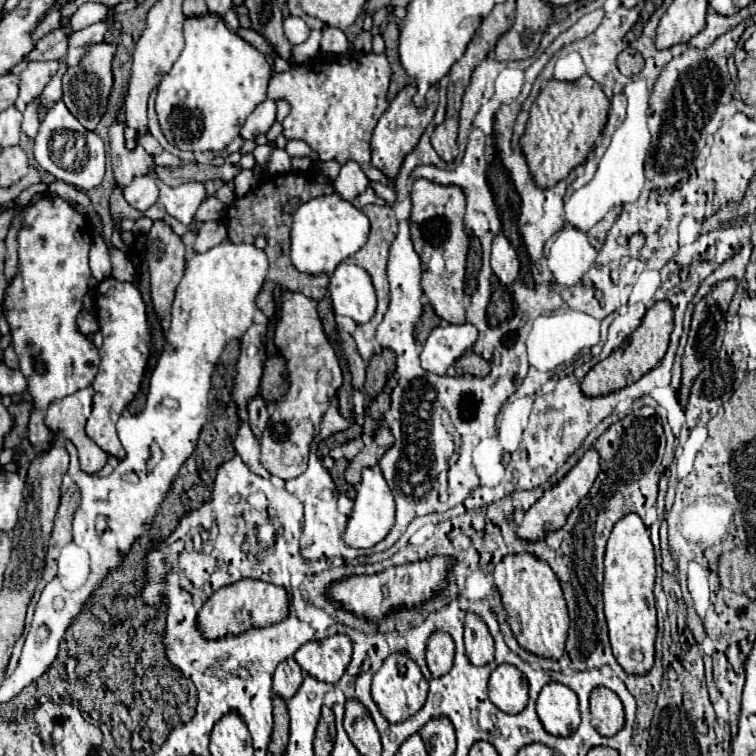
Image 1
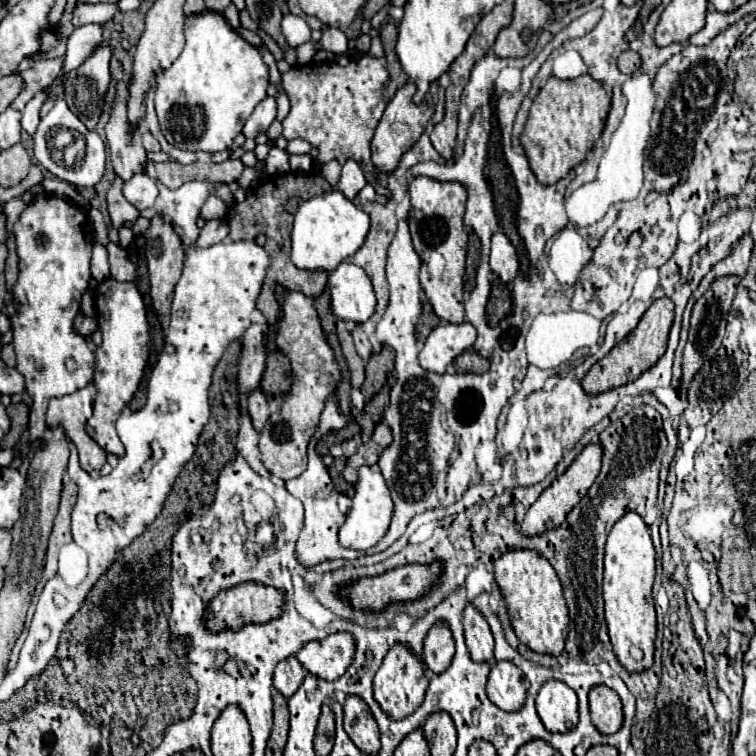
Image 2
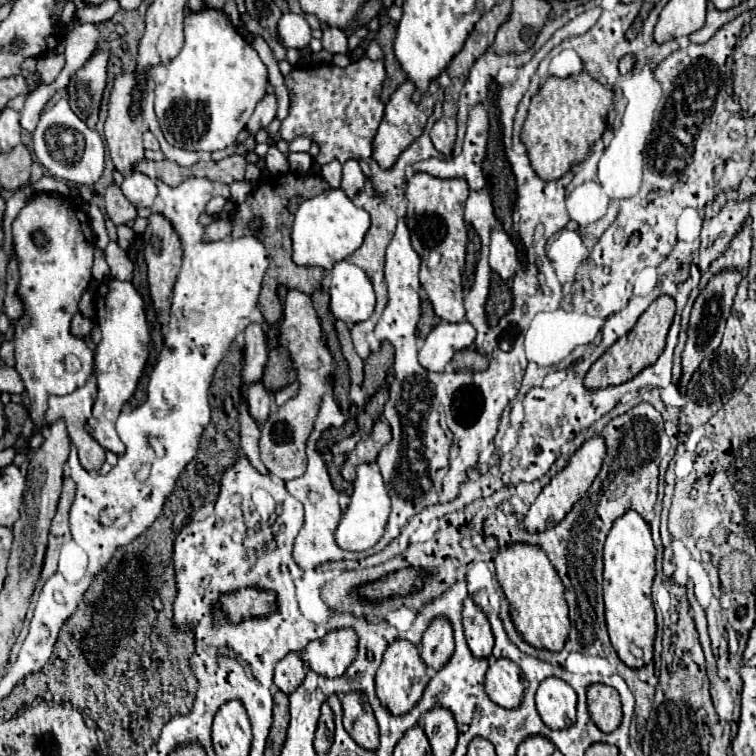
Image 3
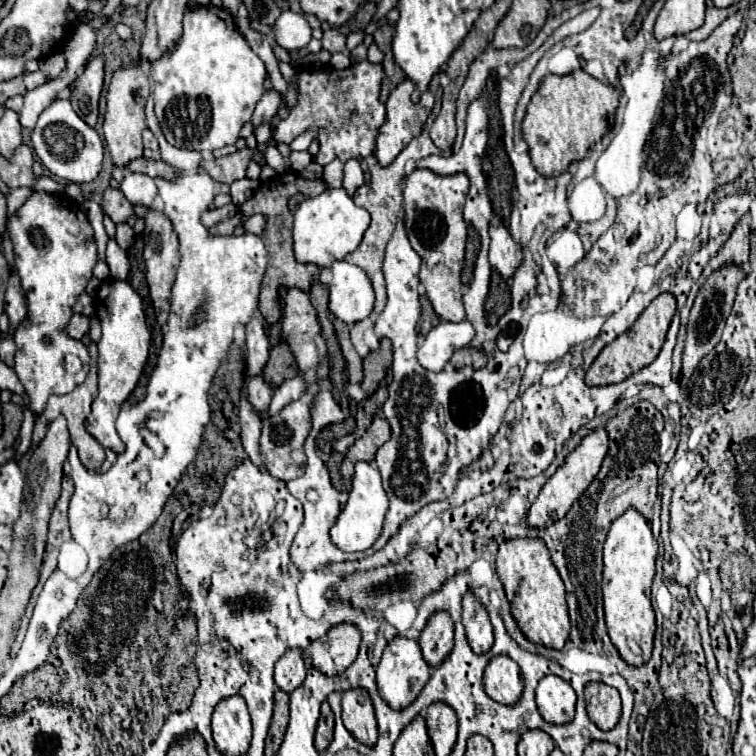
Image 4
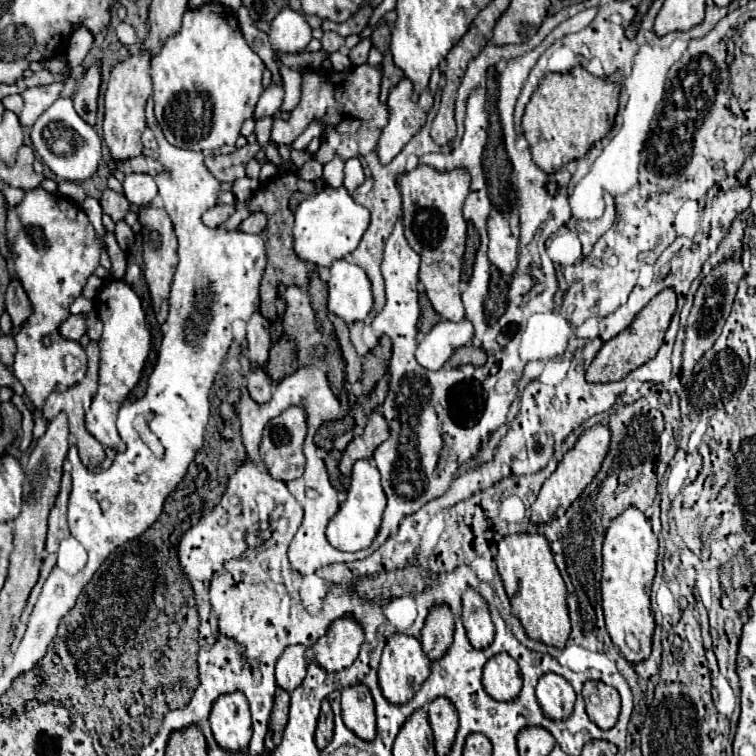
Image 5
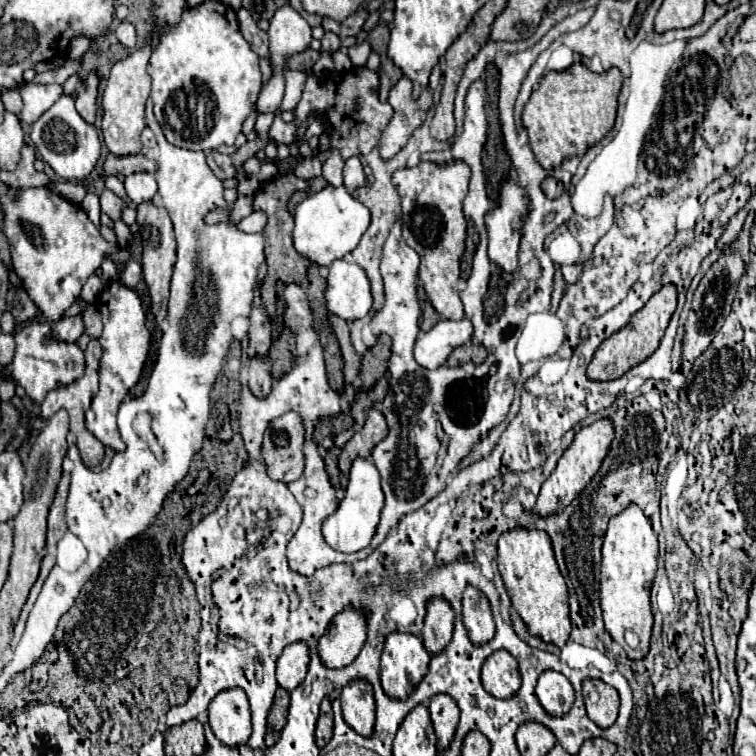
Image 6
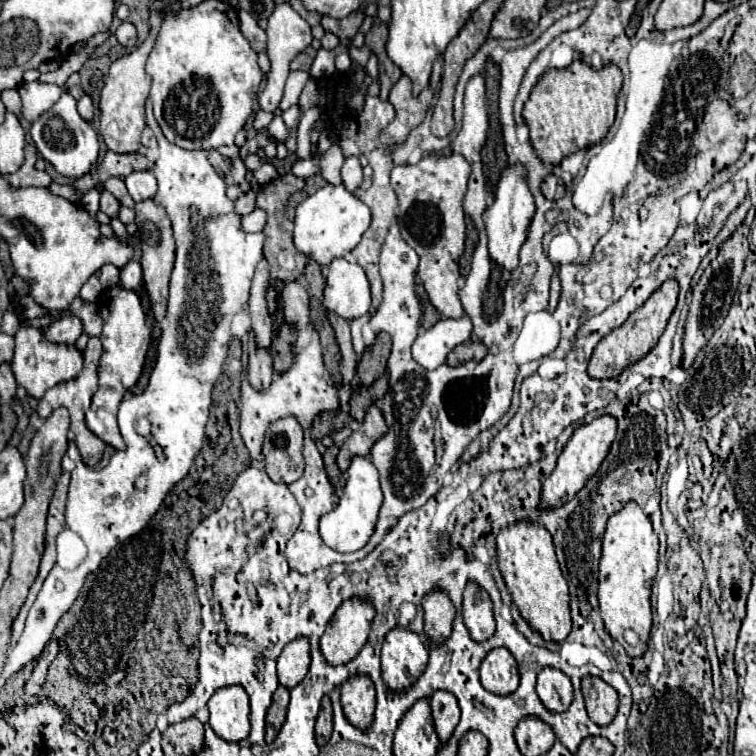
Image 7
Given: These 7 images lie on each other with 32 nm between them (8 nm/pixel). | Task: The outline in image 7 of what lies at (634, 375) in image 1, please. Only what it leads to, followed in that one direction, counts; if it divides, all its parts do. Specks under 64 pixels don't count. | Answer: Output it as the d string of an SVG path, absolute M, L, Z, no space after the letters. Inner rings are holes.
M668 280L664 282L646 302L644 306L640 306L636 312L630 314L628 322L620 328L616 328L612 334L608 334L606 338L600 340L600 344L596 346L590 364L588 364L588 376L596 378L596 380L606 380L606 378L616 378L620 376L628 366L632 366L634 362L638 362L640 358L644 358L660 340L660 336L664 334L664 328L668 324L668 318L672 316L674 308L676 308L676 298L678 298L678 284L676 280Z

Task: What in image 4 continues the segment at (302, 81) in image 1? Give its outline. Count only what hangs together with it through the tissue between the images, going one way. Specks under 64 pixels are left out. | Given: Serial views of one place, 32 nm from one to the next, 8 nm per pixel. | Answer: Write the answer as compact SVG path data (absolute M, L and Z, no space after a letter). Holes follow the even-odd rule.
M368 60L354 62L344 70L322 66L310 70L296 70L296 90L298 102L290 108L286 120L280 120L274 132L276 142L290 144L296 136L316 128L316 140L320 152L316 156L318 164L328 164L334 158L346 162L350 158L365 158L372 154L378 128L386 118L386 108L380 102L380 84L384 78L382 64L372 64Z

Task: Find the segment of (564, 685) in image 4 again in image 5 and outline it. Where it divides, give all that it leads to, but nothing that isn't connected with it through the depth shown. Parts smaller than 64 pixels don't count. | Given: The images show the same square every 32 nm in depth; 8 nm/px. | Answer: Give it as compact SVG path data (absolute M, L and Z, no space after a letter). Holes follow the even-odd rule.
M544 674L536 686L536 700L548 720L566 720L572 716L576 692L558 674Z

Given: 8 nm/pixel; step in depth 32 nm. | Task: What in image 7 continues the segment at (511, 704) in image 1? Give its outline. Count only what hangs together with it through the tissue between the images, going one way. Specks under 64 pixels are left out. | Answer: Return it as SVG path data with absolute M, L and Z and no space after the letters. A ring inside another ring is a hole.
M506 648L488 652L480 666L480 680L482 686L496 696L512 694L520 684L520 672L514 656Z

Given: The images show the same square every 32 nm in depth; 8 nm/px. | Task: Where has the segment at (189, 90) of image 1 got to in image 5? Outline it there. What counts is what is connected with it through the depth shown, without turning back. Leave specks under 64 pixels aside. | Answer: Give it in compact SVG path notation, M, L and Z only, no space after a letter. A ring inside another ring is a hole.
M208 2L200 8L188 8L184 12L182 30L172 36L162 52L152 58L150 66L152 76L152 100L156 120L172 146L188 148L188 150L216 150L224 144L234 144L240 136L240 126L244 120L252 118L254 106L264 92L262 76L264 62L256 52L246 44L236 16L218 2Z

